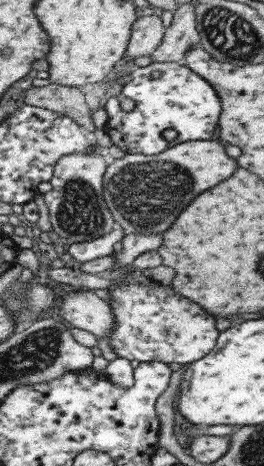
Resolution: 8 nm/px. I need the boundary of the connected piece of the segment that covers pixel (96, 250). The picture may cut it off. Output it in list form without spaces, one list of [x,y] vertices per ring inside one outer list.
[[[116,223],[107,235],[102,235],[97,239],[85,241],[83,243],[69,244],[69,255],[71,260],[75,260],[80,264],[86,263],[99,257],[105,257],[113,253],[113,244],[121,241],[125,235],[123,230]]]

